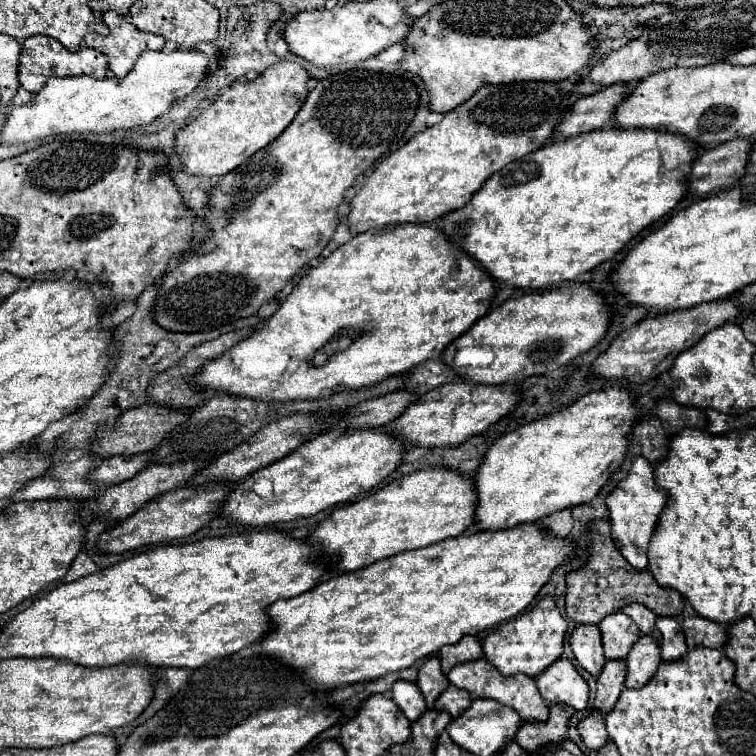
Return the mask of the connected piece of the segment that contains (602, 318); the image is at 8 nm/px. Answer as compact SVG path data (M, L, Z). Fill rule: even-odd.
M571 283L569 287L545 289L539 293L525 293L521 297L507 299L485 317L481 317L469 331L465 331L445 349L443 357L453 357L453 351L457 347L463 347L455 351L451 363L453 369L469 367L457 373L461 381L467 379L471 383L483 385L515 385L525 377L559 369L561 365L573 361L577 355L595 347L607 331L609 317L611 311L605 305L603 297L583 283Z

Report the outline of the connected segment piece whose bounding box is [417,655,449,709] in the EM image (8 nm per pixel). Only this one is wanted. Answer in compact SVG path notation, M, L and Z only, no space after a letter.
M433 655L433 657L429 657L429 659L421 665L419 677L417 677L417 685L419 685L419 689L421 689L421 693L423 693L425 701L427 701L427 707L431 709L433 703L435 703L435 699L437 699L437 697L447 689L447 685L449 685L447 677L445 677L443 671L441 671L439 657Z

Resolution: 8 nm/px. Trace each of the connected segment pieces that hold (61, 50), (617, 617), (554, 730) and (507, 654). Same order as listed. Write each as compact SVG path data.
M33 35L23 41L19 59L19 83L23 89L27 89L29 93L37 93L49 77L73 77L73 75L87 75L93 79L107 77L107 57L89 47L83 47L73 53L65 49L57 39L47 35Z
M621 611L605 617L599 623L599 629L603 635L603 649L607 659L625 659L631 645L639 639L637 625Z
M555 703L549 707L549 719L545 723L521 723L521 729L515 735L515 741L527 751L533 753L543 745L557 743L567 739L567 721L575 711L569 705Z
M547 595L529 611L509 619L505 625L491 631L483 641L483 653L485 659L507 677L517 673L535 677L563 655L565 633L567 633L567 621L561 617L555 601Z

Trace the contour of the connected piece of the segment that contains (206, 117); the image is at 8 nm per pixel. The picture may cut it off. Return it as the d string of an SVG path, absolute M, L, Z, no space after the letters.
M291 61L271 65L255 81L231 83L209 109L203 109L195 121L175 133L175 153L181 159L185 175L221 177L239 167L253 153L269 145L293 121L309 89L307 71Z

